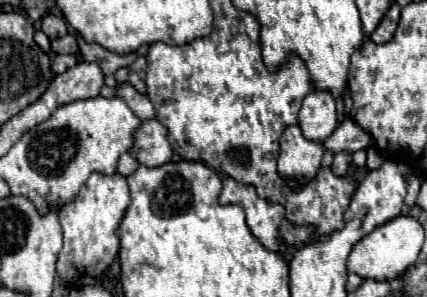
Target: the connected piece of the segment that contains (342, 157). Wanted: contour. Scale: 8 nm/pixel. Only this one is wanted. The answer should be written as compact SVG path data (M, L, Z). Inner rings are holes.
M336 153L334 163L332 163L332 171L342 177L342 175L346 175L348 167L350 167L350 153Z

